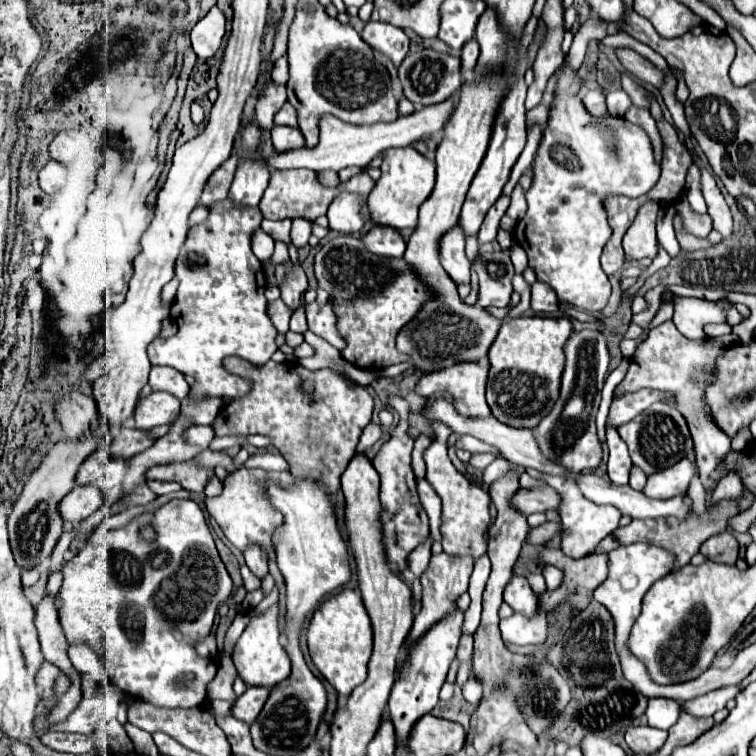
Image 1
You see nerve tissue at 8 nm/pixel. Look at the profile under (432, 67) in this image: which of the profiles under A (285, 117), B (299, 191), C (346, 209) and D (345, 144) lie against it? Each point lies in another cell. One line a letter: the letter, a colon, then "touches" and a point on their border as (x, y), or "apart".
A: apart
B: apart
C: apart
D: touches (435, 103)

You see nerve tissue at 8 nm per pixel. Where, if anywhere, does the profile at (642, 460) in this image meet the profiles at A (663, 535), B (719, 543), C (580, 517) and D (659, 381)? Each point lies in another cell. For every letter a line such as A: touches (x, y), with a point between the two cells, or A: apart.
A: apart
B: apart
C: apart
D: touches (687, 425)

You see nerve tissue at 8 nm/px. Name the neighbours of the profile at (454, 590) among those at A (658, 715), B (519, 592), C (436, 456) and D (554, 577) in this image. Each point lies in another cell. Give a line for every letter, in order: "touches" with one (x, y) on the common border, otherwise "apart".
A: apart
B: apart
C: touches (459, 555)
D: apart

